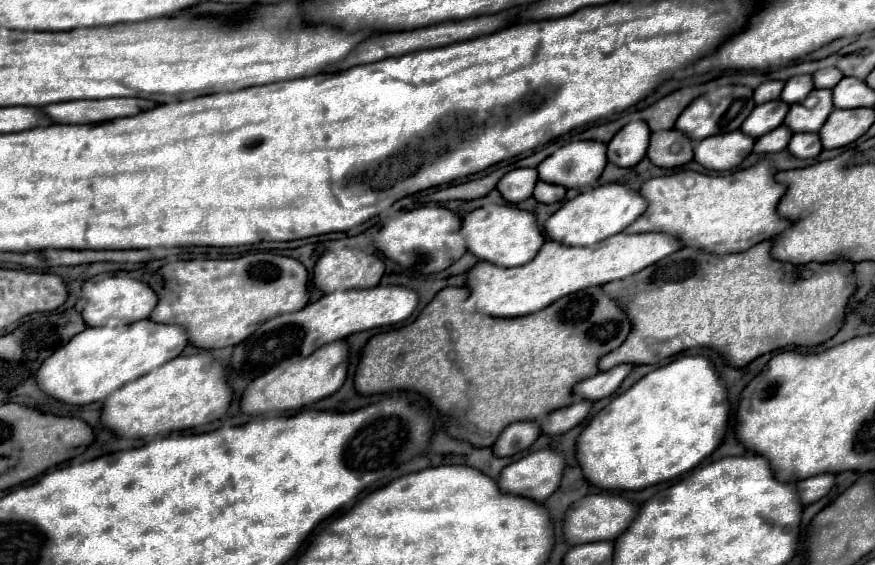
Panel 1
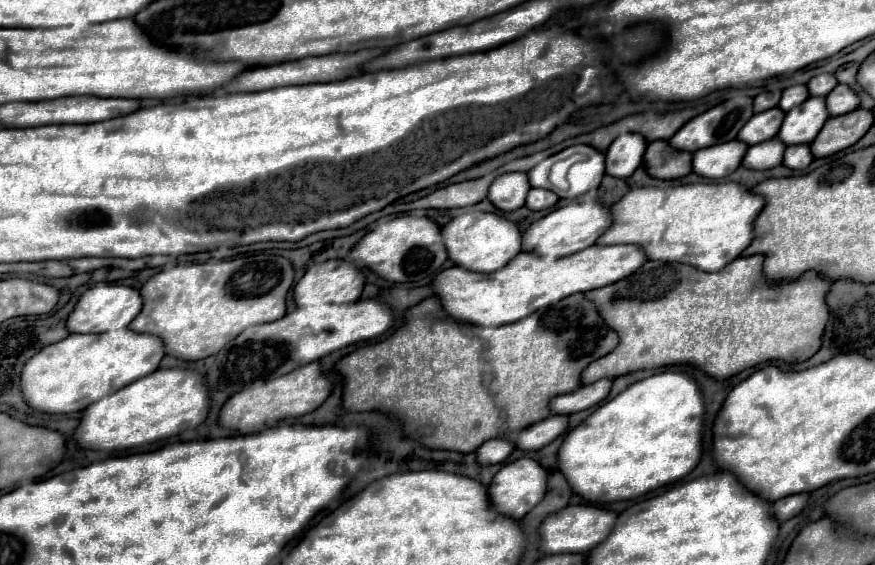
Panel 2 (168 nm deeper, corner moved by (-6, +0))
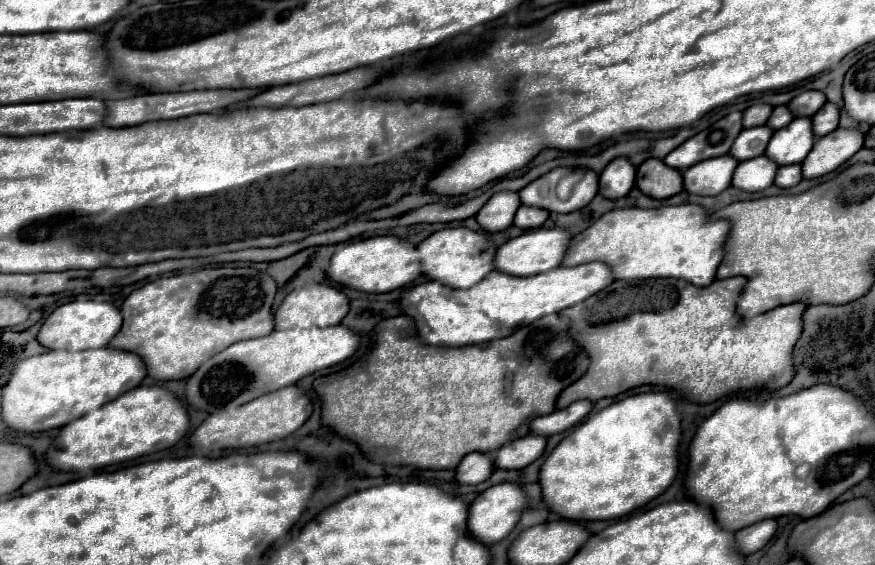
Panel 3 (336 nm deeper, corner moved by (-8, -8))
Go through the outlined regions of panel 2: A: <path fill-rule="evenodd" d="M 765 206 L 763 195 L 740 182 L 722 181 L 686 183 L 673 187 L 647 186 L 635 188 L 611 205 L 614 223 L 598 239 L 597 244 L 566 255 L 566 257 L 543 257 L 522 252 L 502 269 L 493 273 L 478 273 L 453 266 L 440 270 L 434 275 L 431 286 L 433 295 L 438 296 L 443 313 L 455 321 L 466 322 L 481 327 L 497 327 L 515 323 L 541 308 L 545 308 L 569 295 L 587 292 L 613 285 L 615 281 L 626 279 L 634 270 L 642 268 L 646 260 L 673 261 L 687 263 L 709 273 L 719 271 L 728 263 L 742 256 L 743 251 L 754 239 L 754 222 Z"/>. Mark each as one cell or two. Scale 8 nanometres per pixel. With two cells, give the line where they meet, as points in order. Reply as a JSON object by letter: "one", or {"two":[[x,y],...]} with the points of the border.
{"A":{"two":[[597,244],[639,244],[648,259]]}}

